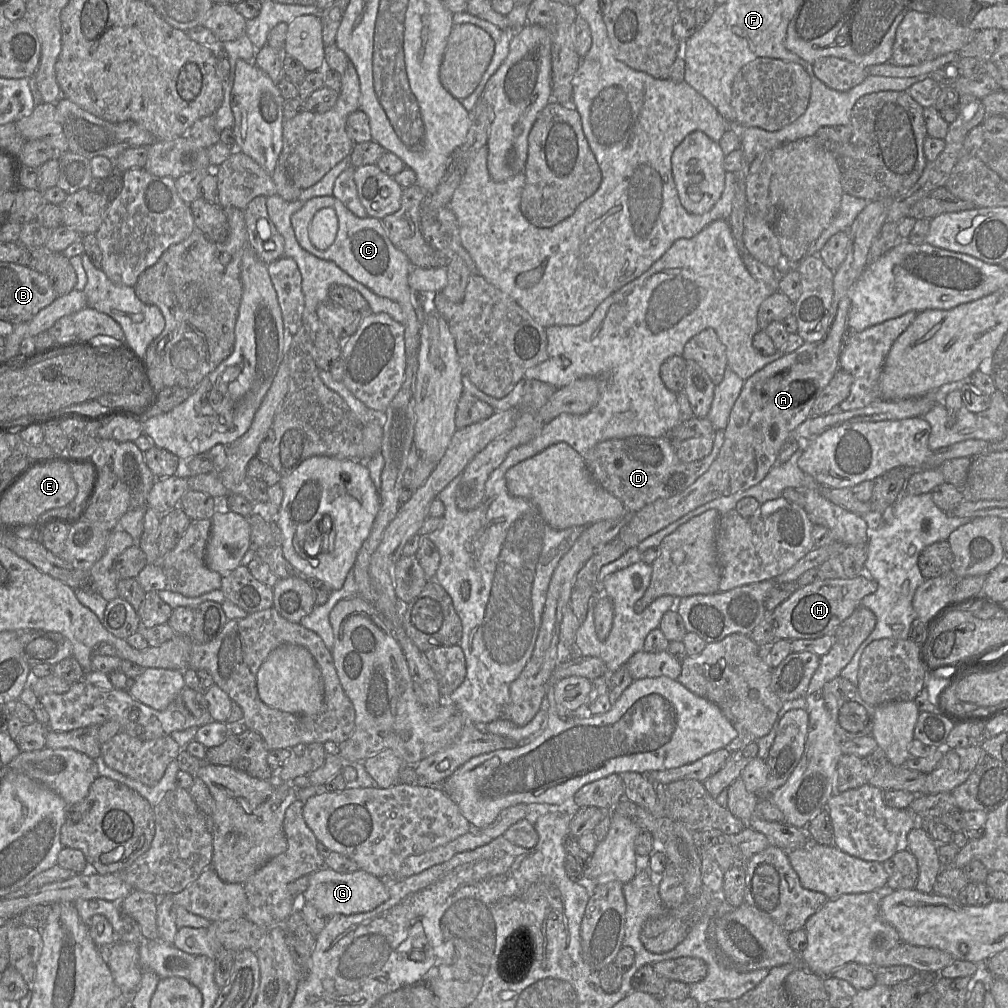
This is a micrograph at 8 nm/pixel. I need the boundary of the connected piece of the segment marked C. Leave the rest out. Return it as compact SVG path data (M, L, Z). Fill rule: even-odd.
M320 196L309 199L291 216L291 224L300 246L314 256L334 262L353 279L363 284L375 294L397 302L403 313L406 356L418 355L421 325L413 308L413 291L408 284L412 264L405 253L397 249L388 238L382 221L373 217L359 218L339 199ZM333 209L338 217L338 233L334 243L326 250L319 250L310 240L310 226L317 212Z

